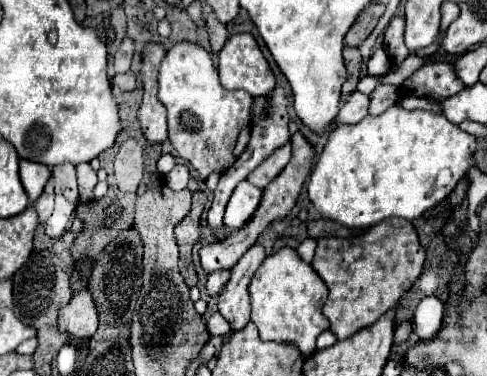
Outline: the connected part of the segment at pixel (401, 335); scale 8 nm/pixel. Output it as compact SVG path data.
M402 323L400 326L395 328L394 343L393 345L401 345L408 340L410 333L412 332L411 323Z

